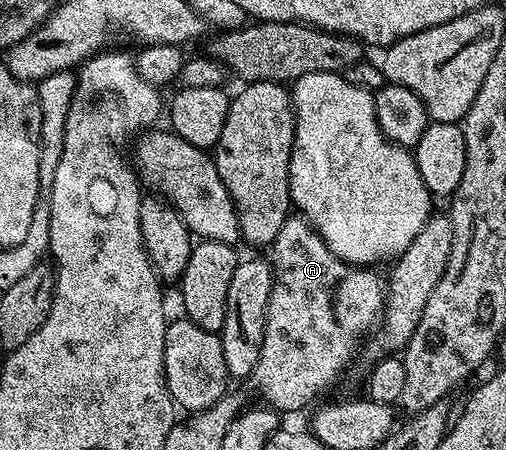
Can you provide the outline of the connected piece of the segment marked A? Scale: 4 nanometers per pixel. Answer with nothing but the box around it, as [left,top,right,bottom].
[246,213,386,413]

